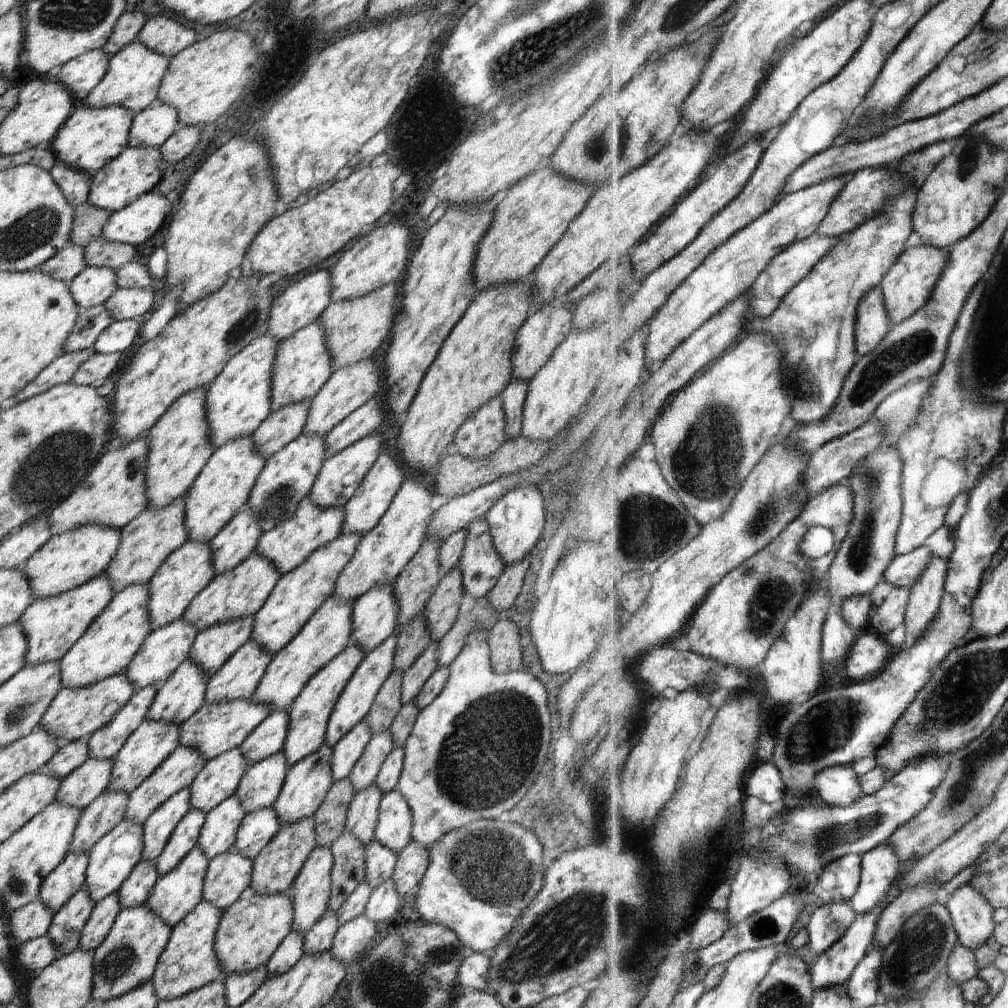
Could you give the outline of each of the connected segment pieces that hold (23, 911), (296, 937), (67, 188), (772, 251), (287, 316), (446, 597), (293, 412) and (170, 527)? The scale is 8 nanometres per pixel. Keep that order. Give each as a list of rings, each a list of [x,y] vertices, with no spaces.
[[[40,898],[32,900],[30,904],[7,913],[7,922],[11,929],[11,939],[17,943],[41,938],[48,933],[54,914]]]
[[[290,932],[265,965],[268,975],[280,976],[280,974],[285,974],[298,960],[302,959],[304,954],[304,936],[298,932]]]
[[[58,162],[52,170],[49,171],[54,182],[66,202],[70,202],[75,208],[84,203],[88,203],[88,196],[90,196],[90,182],[92,182],[93,174],[78,170],[65,163]]]
[[[844,174],[838,178],[816,184],[780,199],[773,210],[752,222],[741,233],[736,234],[725,245],[720,246],[706,262],[686,280],[685,285],[670,298],[661,312],[649,324],[650,338],[646,346],[648,367],[656,362],[664,363],[692,334],[697,333],[714,316],[722,313],[734,300],[744,296],[770,262],[790,246],[818,233],[822,222],[830,215],[831,207],[838,200],[852,176]]]
[[[317,270],[314,273],[304,276],[301,280],[297,280],[294,284],[286,288],[282,296],[275,299],[270,310],[270,320],[268,320],[268,336],[272,336],[278,343],[286,338],[290,338],[292,334],[296,334],[298,330],[302,330],[304,326],[312,324],[324,313],[324,310],[330,305],[330,271]]]
[[[458,566],[444,572],[432,597],[426,602],[423,616],[430,628],[431,640],[439,642],[457,622],[464,594],[462,572]]]
[[[304,398],[302,402],[294,402],[278,408],[276,412],[270,412],[268,418],[252,434],[256,450],[268,459],[301,436],[308,422],[311,402],[310,398]]]
[[[183,495],[160,510],[147,508],[121,530],[120,546],[105,573],[112,582],[115,594],[122,592],[130,584],[147,584],[156,574],[156,570],[164,564],[164,560],[189,540],[186,531],[185,500],[186,496]]]

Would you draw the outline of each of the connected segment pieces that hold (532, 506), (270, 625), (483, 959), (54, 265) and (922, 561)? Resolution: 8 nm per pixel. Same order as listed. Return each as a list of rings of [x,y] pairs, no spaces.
[[[518,484],[516,488],[502,494],[502,498],[496,500],[490,510],[484,514],[483,519],[490,528],[491,540],[505,566],[520,562],[526,558],[526,554],[533,553],[544,529],[546,504],[538,485]]]
[[[341,533],[336,540],[316,548],[304,564],[282,575],[264,606],[256,612],[252,640],[256,638],[256,642],[272,656],[287,646],[326,598],[333,595],[336,582],[357,551],[360,540],[360,534]]]
[[[476,820],[468,826],[444,834],[438,842],[427,848],[427,852],[430,865],[412,895],[416,900],[416,910],[427,923],[437,923],[450,928],[473,951],[458,968],[456,983],[471,991],[484,992],[494,997],[494,992],[488,986],[490,958],[485,953],[496,948],[498,942],[514,928],[520,912],[530,904],[530,900],[536,898],[544,884],[546,860],[543,859],[537,832],[520,826],[518,820],[516,824],[502,824],[498,820]]]
[[[71,243],[35,270],[50,274],[52,278],[62,280],[64,283],[70,283],[87,266],[85,248]]]
[[[922,546],[904,556],[897,556],[886,574],[886,581],[896,587],[913,588],[916,586],[918,578],[922,576],[922,572],[926,572],[926,568],[930,568],[932,558],[934,558],[934,552],[928,546]]]

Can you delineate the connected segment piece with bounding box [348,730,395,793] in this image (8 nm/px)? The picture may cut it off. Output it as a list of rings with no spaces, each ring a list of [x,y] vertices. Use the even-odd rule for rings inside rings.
[[[382,730],[382,732],[371,736],[370,742],[364,748],[364,753],[348,777],[354,786],[355,793],[362,792],[375,783],[384,760],[394,748],[390,730]]]

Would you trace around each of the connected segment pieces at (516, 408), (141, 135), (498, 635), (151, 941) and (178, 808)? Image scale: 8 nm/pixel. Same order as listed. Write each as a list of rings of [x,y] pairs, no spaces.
[[[512,380],[501,393],[503,410],[506,416],[507,438],[522,435],[523,405],[528,390],[524,380]]]
[[[155,103],[134,114],[133,118],[129,133],[132,147],[160,147],[182,128],[176,110],[163,103]]]
[[[501,618],[488,630],[489,659],[492,671],[498,675],[523,671],[520,658],[519,626],[510,619]]]
[[[146,904],[121,908],[107,938],[94,951],[92,999],[112,1000],[153,979],[155,967],[171,932],[171,927]]]
[[[190,786],[176,792],[166,802],[162,802],[144,822],[144,834],[142,834],[143,850],[141,860],[157,861],[162,854],[174,828],[180,820],[188,814],[190,807]]]

